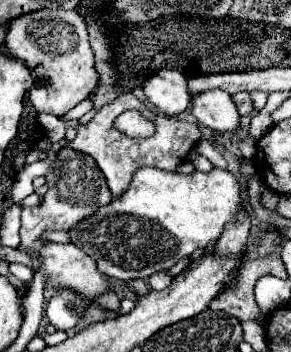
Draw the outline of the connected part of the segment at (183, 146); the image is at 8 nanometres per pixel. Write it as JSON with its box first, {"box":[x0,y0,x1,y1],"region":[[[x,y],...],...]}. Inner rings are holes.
{"box":[71,93,201,197],"region":[[[123,93],[121,97],[117,97],[113,103],[105,105],[87,125],[81,125],[77,129],[77,137],[71,141],[71,147],[77,151],[83,151],[87,155],[91,155],[99,169],[105,173],[107,177],[107,185],[109,191],[119,197],[125,187],[129,185],[133,173],[145,165],[153,165],[157,169],[165,169],[165,171],[175,171],[177,165],[181,161],[185,161],[185,157],[189,155],[189,151],[195,147],[195,143],[201,139],[201,131],[195,123],[185,123],[185,121],[177,121],[173,117],[161,117],[161,115],[151,115],[149,109],[137,101],[131,93]],[[121,109],[141,109],[141,113],[155,123],[155,133],[147,139],[133,139],[123,135],[119,129],[115,129],[113,121],[117,115],[121,115]]]}

